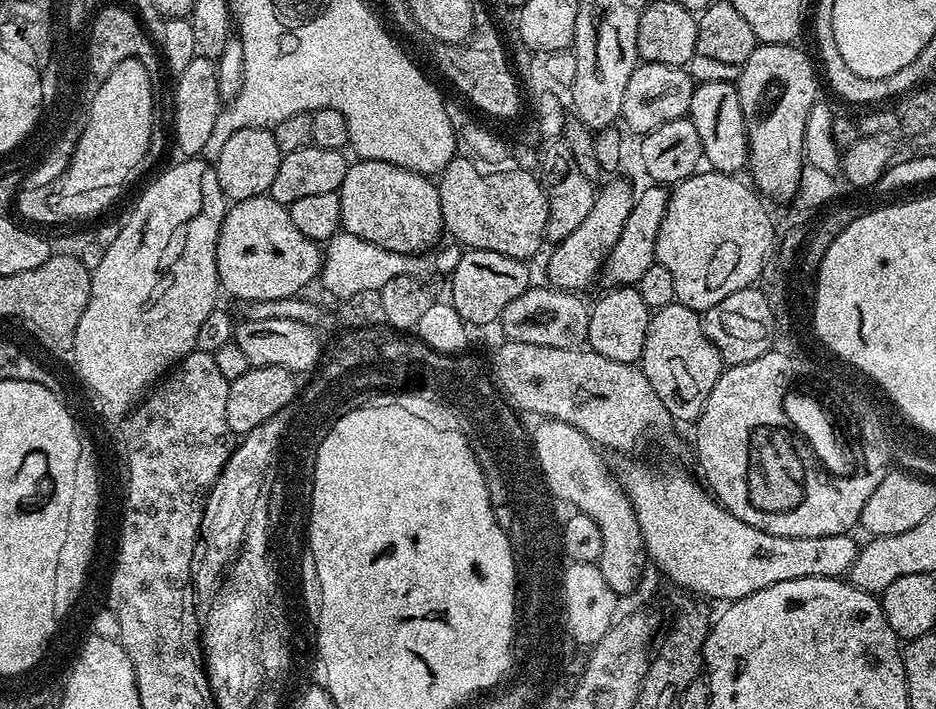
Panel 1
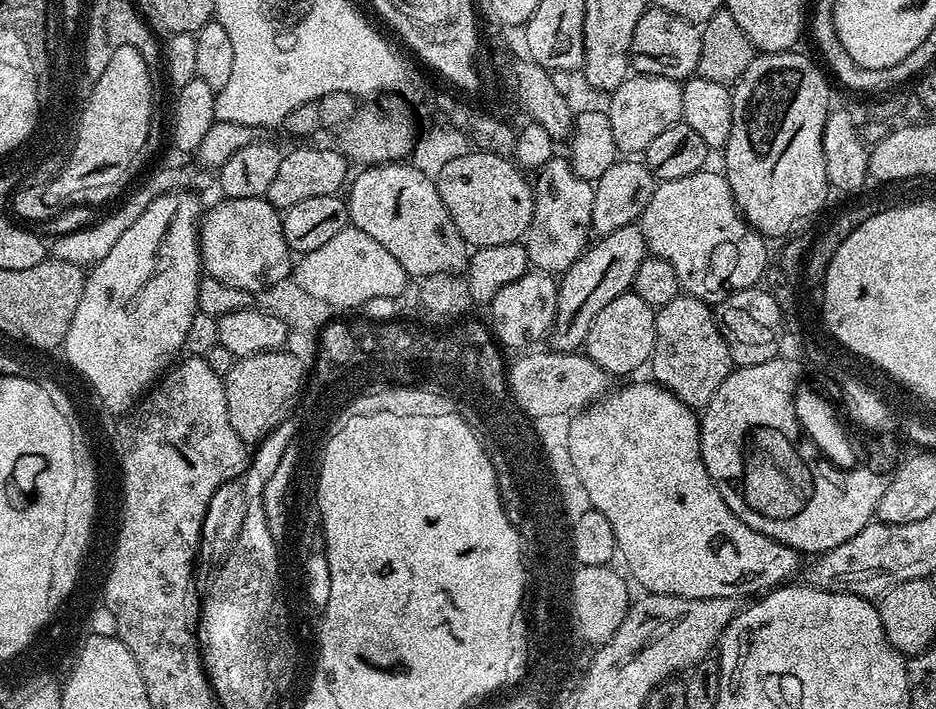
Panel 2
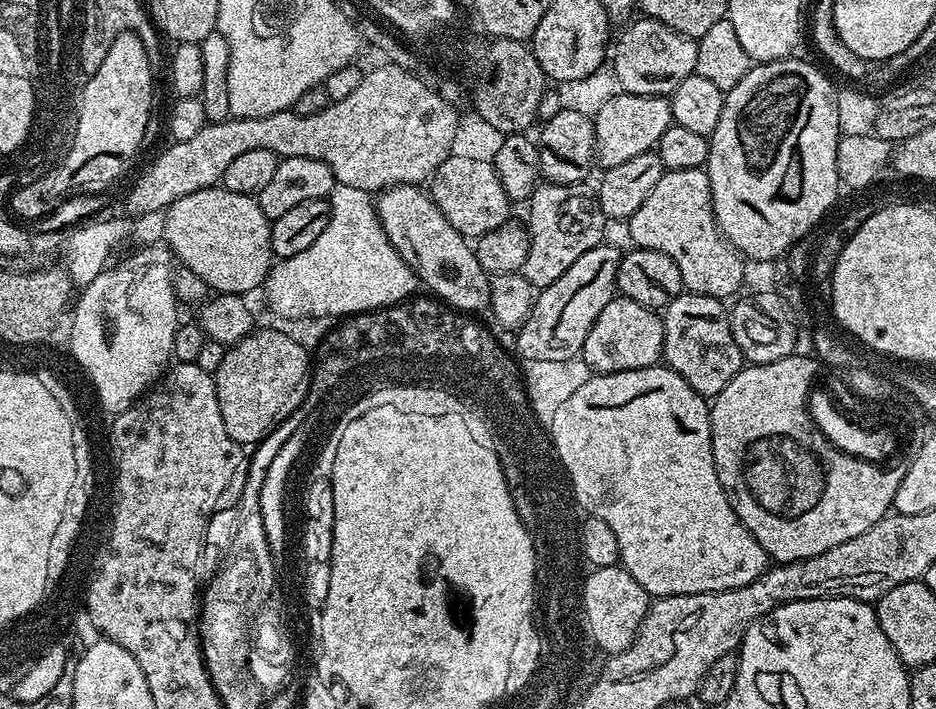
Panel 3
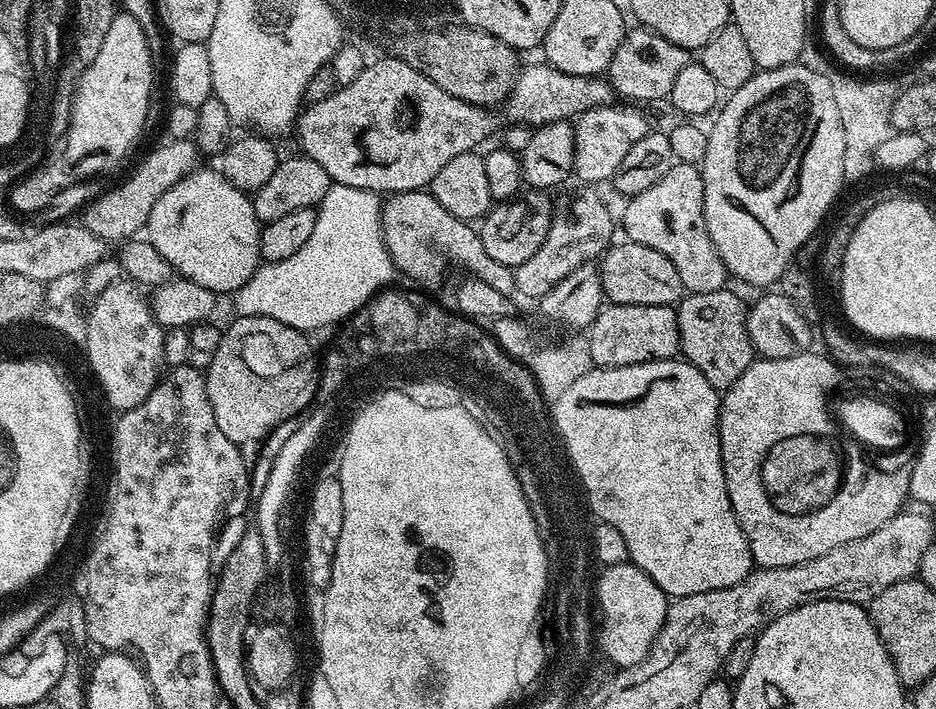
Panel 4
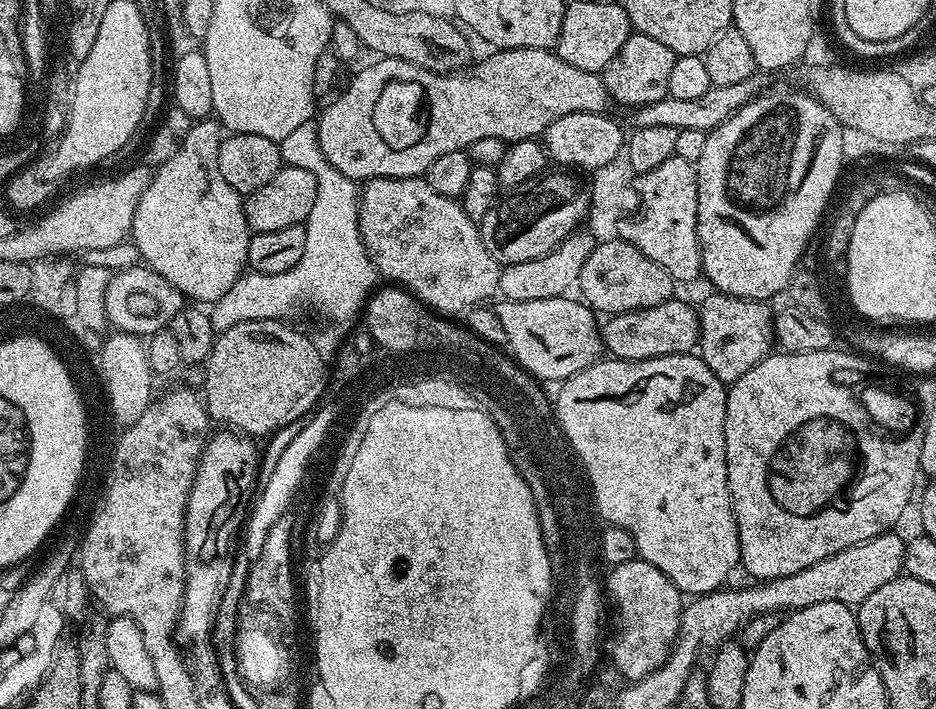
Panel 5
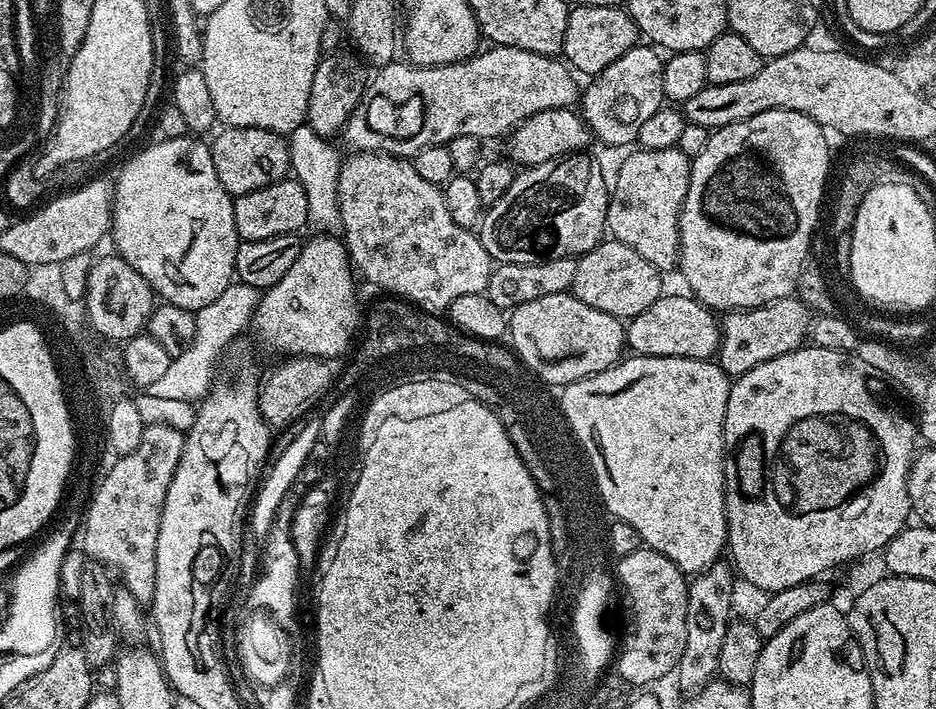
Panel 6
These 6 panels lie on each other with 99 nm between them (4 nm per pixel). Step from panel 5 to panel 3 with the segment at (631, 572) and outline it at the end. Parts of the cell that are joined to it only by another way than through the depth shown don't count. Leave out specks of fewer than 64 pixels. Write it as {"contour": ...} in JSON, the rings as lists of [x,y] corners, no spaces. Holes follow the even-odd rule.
{"contour":[[[623,567],[597,568],[595,576],[588,582],[586,613],[592,624],[595,646],[613,654],[628,651],[640,635],[640,627],[648,613],[650,597],[648,591]]]}

